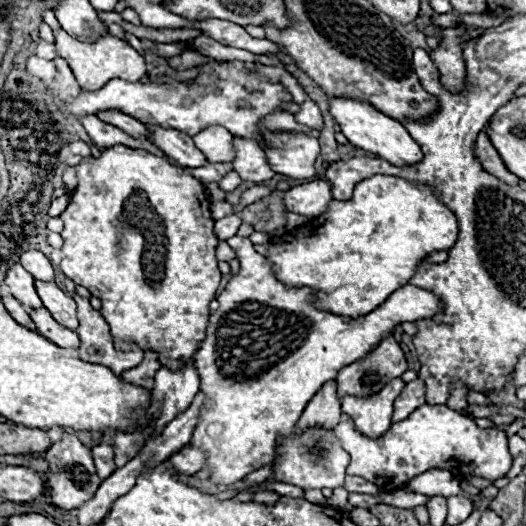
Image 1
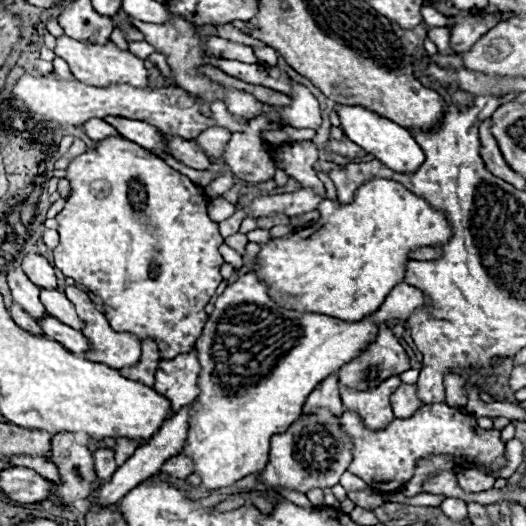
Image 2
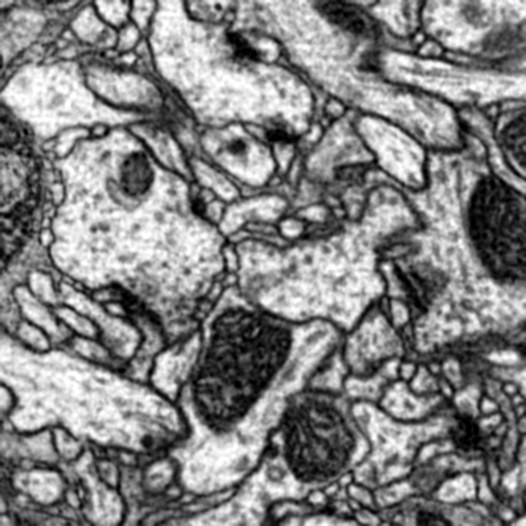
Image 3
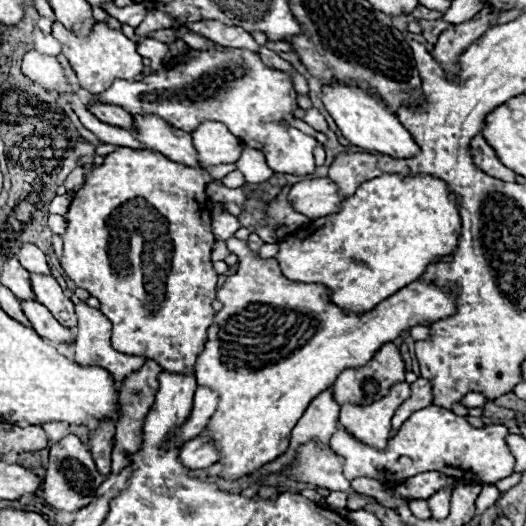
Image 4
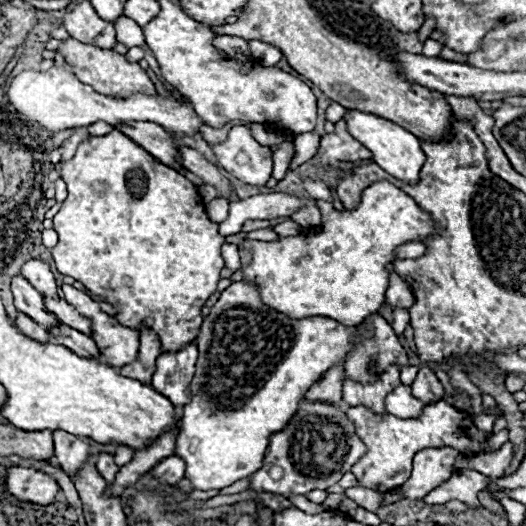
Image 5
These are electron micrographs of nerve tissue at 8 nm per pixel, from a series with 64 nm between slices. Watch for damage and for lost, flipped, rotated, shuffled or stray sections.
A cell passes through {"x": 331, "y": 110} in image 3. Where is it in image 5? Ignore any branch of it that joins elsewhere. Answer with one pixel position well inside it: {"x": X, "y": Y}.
{"x": 336, "y": 112}

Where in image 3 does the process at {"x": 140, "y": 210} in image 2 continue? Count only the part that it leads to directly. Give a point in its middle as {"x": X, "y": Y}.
{"x": 127, "y": 224}

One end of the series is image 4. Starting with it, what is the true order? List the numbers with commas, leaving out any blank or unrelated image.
4, 1, 2, 5, 3

